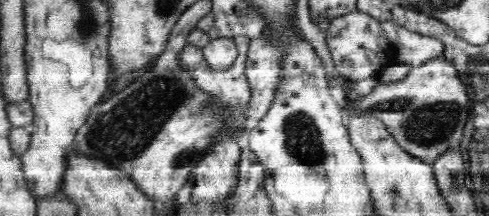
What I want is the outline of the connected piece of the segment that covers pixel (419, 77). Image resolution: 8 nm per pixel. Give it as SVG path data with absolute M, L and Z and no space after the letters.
M443 57L432 59L425 63L413 66L413 69L399 81L381 82L370 87L364 94L351 95L346 93L338 104L338 109L343 111L345 118L348 115L370 116L386 130L391 140L399 145L401 150L409 153L413 158L421 159L430 165L433 161L451 148L459 148L461 143L461 134L463 134L465 122L469 117L469 98L466 95L465 87L454 67Z

